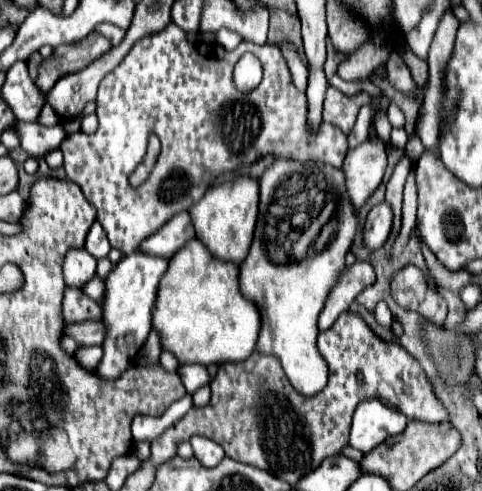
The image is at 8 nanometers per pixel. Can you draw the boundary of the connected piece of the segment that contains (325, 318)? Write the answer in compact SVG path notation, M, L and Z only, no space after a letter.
M358 263L356 275L346 275L346 267L340 273L336 285L330 289L324 309L318 317L318 329L326 331L336 321L336 317L350 307L350 303L358 297L362 289L366 289L370 283L374 283L374 269L370 263Z

